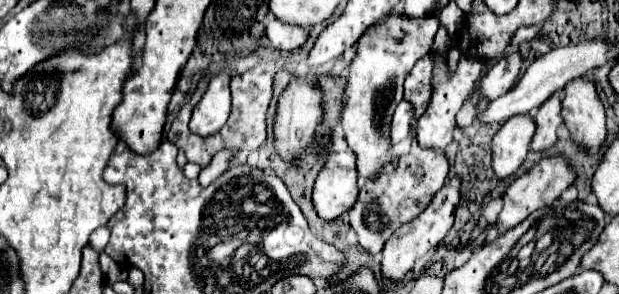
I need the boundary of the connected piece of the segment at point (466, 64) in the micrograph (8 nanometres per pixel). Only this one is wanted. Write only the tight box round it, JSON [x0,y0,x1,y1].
[416,27,484,151]

